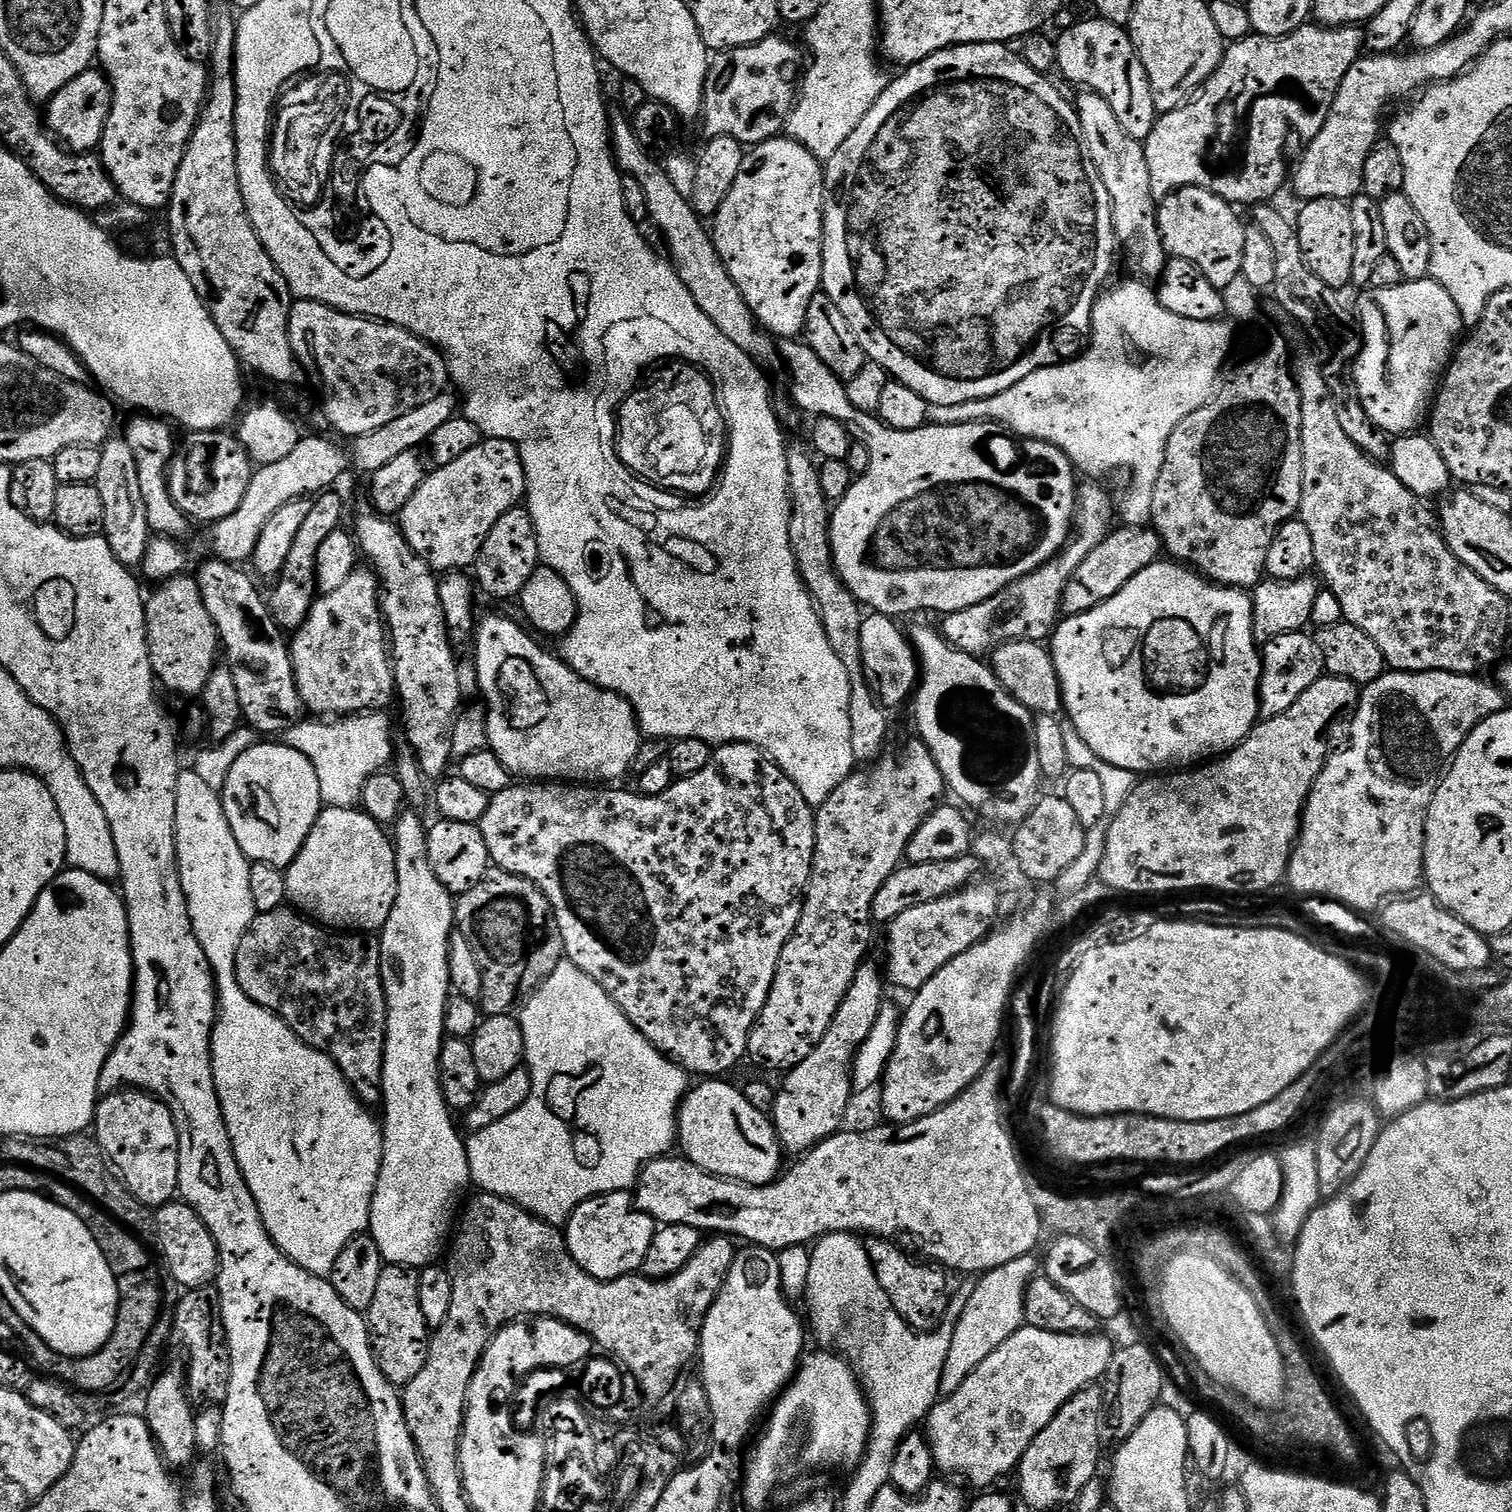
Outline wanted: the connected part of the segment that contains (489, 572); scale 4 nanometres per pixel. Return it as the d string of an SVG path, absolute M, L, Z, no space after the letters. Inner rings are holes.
M517 506L502 514L494 530L486 534L486 542L482 542L482 550L474 565L474 580L483 595L485 592L496 600L515 601L522 594L526 582L530 582L530 574L534 574L540 563L538 538L532 516L527 507Z

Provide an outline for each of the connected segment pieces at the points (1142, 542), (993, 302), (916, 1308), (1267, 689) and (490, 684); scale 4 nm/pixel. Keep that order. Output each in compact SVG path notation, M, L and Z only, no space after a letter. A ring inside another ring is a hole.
M1120 526L1120 529L1118 528L1109 531L1106 539L1098 542L1098 546L1094 546L1094 550L1090 552L1090 558L1082 562L1082 566L1078 568L1074 578L1066 586L1062 609L1065 617L1089 612L1094 610L1094 606L1114 598L1114 594L1118 594L1118 590L1122 590L1122 586L1126 586L1126 582L1134 578L1134 574L1142 574L1146 566L1157 563L1161 559L1162 545L1155 528L1151 526L1143 528Z
M1007 43L959 44L956 48L935 52L930 58L905 67L901 71L904 73L897 80L893 79L885 88L883 94L878 98L878 102L874 102L874 106L870 106L866 118L862 118L862 122L858 122L854 134L850 134L850 138L846 138L846 142L842 142L842 146L838 146L838 150L826 162L824 169L826 199L824 201L824 279L822 290L830 298L834 298L834 306L838 306L838 310L842 310L842 314L846 314L846 322L850 322L850 330L854 330L854 338L858 338L865 357L871 363L881 364L893 381L910 386L910 390L922 394L922 398L926 398L929 404L937 404L938 406L958 406L966 402L997 396L1002 394L1002 390L1010 390L1010 386L1018 386L1018 382L1022 382L1022 378L1030 378L1030 374L1034 374L1039 368L1049 368L1055 364L1065 363L1085 351L1090 340L1086 329L1092 322L1092 308L1101 291L1100 283L1107 278L1108 271L1112 268L1112 255L1115 254L1116 248L1118 249L1116 228L1112 225L1110 194L1082 143L1084 138L1082 122L1078 118L1073 101L1067 100L1051 84L1051 79L1048 76L1035 72L1020 55L1013 49L1011 52L1008 48L1011 47Z
M872 1238L867 1241L870 1266L874 1266L878 1286L886 1290L886 1298L890 1298L894 1310L898 1310L900 1317L911 1328L918 1332L936 1332L948 1312L948 1280L943 1276L945 1273L931 1263L919 1264L911 1260L896 1243L892 1238Z
M1307 631L1291 632L1278 634L1278 638L1267 641L1263 645L1260 661L1261 717L1269 720L1290 710L1290 706L1294 706L1294 702L1298 702L1298 698L1302 698L1302 694L1306 694L1306 690L1310 690L1310 686L1314 686L1314 682L1318 682L1318 678L1323 675L1324 659L1322 650L1318 650L1316 645L1315 635Z
M488 616L485 620L483 617L477 623L474 667L488 721L487 747L498 754L502 766L513 777L528 782L620 782L616 780L631 773L634 756L642 743L636 709L617 692L582 679L559 655L551 656L532 636L504 616Z

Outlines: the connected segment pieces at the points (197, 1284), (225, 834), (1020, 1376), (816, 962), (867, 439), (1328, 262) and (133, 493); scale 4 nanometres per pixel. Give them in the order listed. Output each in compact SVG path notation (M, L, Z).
M173 1202L164 1204L155 1209L156 1221L158 1222L158 1234L154 1241L155 1247L160 1247L160 1256L164 1259L164 1264L168 1267L168 1272L172 1275L172 1280L176 1284L181 1284L181 1289L207 1288L215 1285L216 1276L220 1273L220 1255L218 1246L202 1218L189 1204L183 1202Z
M195 770L181 771L176 787L176 857L180 867L180 877L182 878L182 890L186 894L186 902L190 910L190 922L198 942L206 946L208 961L212 963L212 970L216 978L218 989L218 1011L216 1013L216 1025L212 1031L212 1073L214 1074L214 1086L218 1090L218 1102L222 1106L222 1114L226 1122L226 1130L230 1134L230 1142L234 1146L234 1158L238 1158L238 1166L246 1178L246 1186L250 1186L250 1194L254 1194L254 1202L258 1202L258 1210L270 1238L284 1252L287 1252L290 1259L298 1266L302 1266L310 1274L331 1277L334 1270L334 1262L338 1262L338 1254L352 1239L369 1231L368 1219L372 1213L372 1199L374 1190L378 1182L378 1174L382 1166L382 1154L384 1153L384 1134L382 1124L379 1119L371 1116L369 1109L361 1102L356 1091L346 1082L342 1070L336 1062L325 1054L310 1047L282 1018L278 1018L270 1010L258 1006L238 986L236 977L236 951L238 946L242 946L242 938L246 930L254 922L258 915L254 906L254 897L250 894L250 870L252 864L248 856L238 846L238 838L234 838L234 830L230 830L230 822L226 818L226 810L221 793L215 788L211 788L203 778L198 778Z
M1020 1327L973 1370L954 1394L937 1400L936 1405L928 1411L926 1435L937 1469L941 1473L949 1472L944 1474L952 1478L965 1476L970 1483L977 1484L980 1490L992 1486L987 1484L1002 1479L1007 1472L1015 1473L1030 1442L1034 1442L1034 1438L1046 1430L1050 1418L1054 1418L1054 1414L1066 1406L1068 1399L1078 1394L1078 1390L1103 1381L1110 1366L1114 1344L1100 1335L1082 1332L1058 1334Z
M913 738L909 744L902 745L897 752L885 751L871 766L865 767L863 770L853 771L851 776L848 776L836 787L834 794L830 794L830 798L826 798L826 802L822 802L815 809L816 853L812 859L812 877L808 883L808 895L804 898L802 918L798 918L798 926L794 930L794 934L786 942L786 946L782 946L782 954L778 958L778 970L774 974L774 986L770 986L766 1006L762 1006L762 1010L750 1030L747 1059L752 1060L754 1067L761 1068L764 1072L787 1074L791 1072L794 1066L806 1062L806 1058L810 1058L810 1054L814 1054L818 1042L822 1042L822 1038L826 1038L826 1030L830 1030L830 1022L834 1022L834 1014L838 1014L838 1006L842 1006L842 998L846 998L846 994L858 974L860 965L865 963L867 956L864 955L867 954L868 947L872 944L874 894L878 894L882 882L886 882L886 878L890 878L890 874L894 874L894 870L901 867L908 850L910 838L914 838L914 830L918 830L918 826L922 826L922 822L926 822L926 818L933 810L940 807L945 796L944 775L942 770L938 768L938 762L934 760L934 754L925 746L923 740Z
M792 338L781 339L778 344L778 356L782 364L784 360L785 366L788 367L788 376L792 379L796 398L794 402L799 411L804 414L809 412L809 417L812 418L829 416L842 422L842 426L846 426L849 434L870 450L870 470L866 470L864 476L855 477L850 486L850 494L846 494L846 498L839 500L832 508L832 525L830 526L832 557L836 568L840 571L840 577L845 586L854 594L854 598L860 601L861 605L867 606L872 612L880 612L883 616L893 618L908 616L911 612L940 612L939 614L961 612L978 602L986 602L994 594L1010 586L1010 582L1038 570L1046 561L1058 555L1068 543L1074 531L1076 519L1078 499L1076 476L1078 477L1078 472L1072 460L1058 446L1045 440L1027 438L1015 440L1001 425L991 422L982 424L934 424L929 422L918 430L894 430L884 425L879 415L858 410L858 406L850 402L848 389L840 377L834 374L834 370L830 370L830 366L826 366L826 362L822 362L822 358L818 358L818 354L814 354L814 350L810 350L806 342L797 342Z
M1318 198L1309 200L1303 205L1300 220L1295 221L1296 233L1300 236L1302 250L1306 262L1326 286L1337 290L1344 290L1352 284L1354 270L1354 218L1352 209L1343 200L1334 198Z
M109 438L100 448L102 463L98 469L98 478L94 481L98 494L102 494L102 502L106 509L104 523L104 539L108 541L110 550L114 550L114 558L128 568L139 569L146 558L146 550L150 543L150 529L146 522L146 502L142 502L142 486L138 486L138 462L134 462L134 450L130 450L127 439Z

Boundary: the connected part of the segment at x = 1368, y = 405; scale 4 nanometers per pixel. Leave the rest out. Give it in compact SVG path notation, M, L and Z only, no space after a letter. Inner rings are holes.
M1431 278L1410 280L1389 288L1369 287L1361 292L1364 293L1360 301L1354 304L1362 333L1362 351L1354 365L1356 393L1366 414L1370 414L1370 418L1374 418L1382 430L1390 434L1415 433L1419 429L1416 427L1423 420L1425 423L1429 415L1430 405L1461 339L1465 325L1458 314L1458 306L1454 306L1454 298L1450 298L1448 291Z

